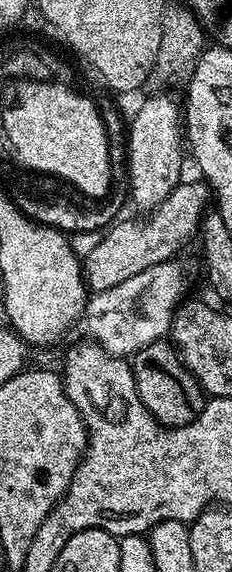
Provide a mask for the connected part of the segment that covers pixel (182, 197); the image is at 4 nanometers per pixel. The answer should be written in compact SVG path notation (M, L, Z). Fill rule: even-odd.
M197 180L177 184L175 190L146 215L149 217L145 221L121 218L102 235L99 246L83 258L85 283L90 293L111 290L111 286L119 286L119 282L147 270L147 266L174 259L177 251L192 236L194 239L198 235L201 219L207 211L205 203L211 200L211 189L208 183Z

